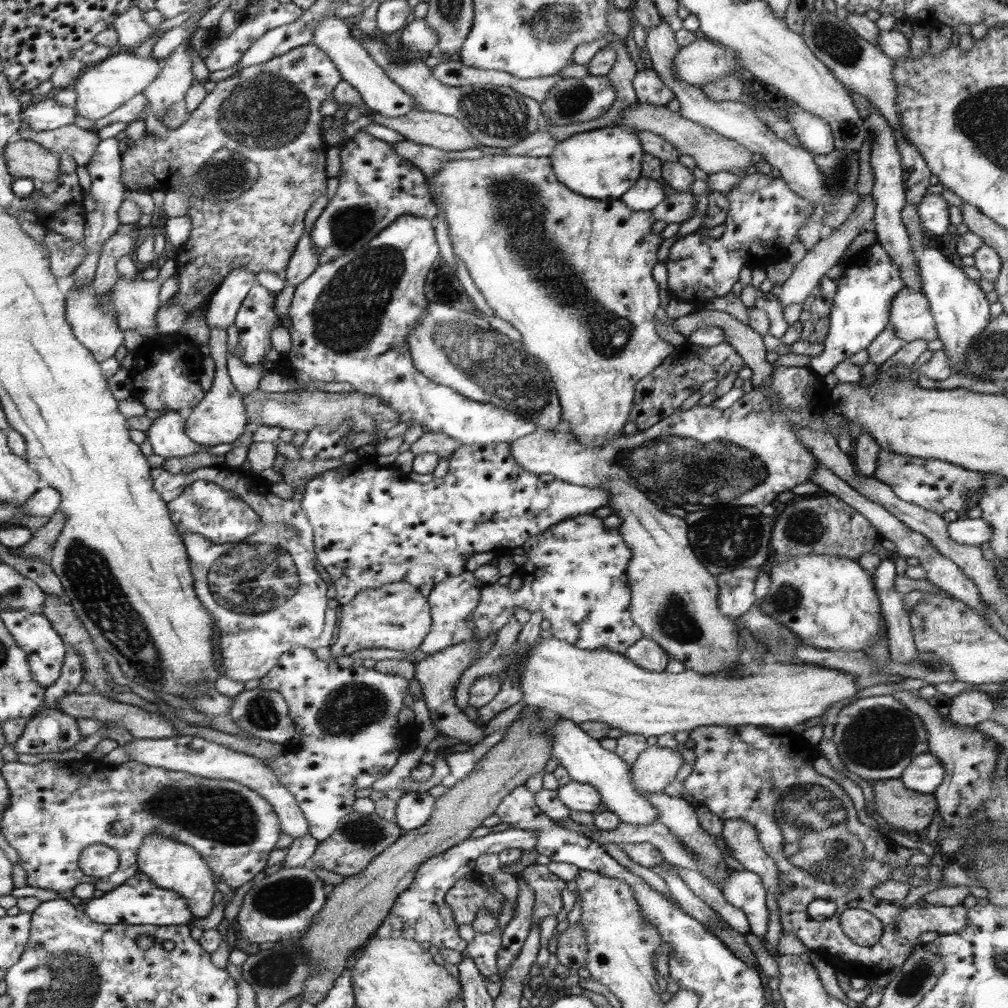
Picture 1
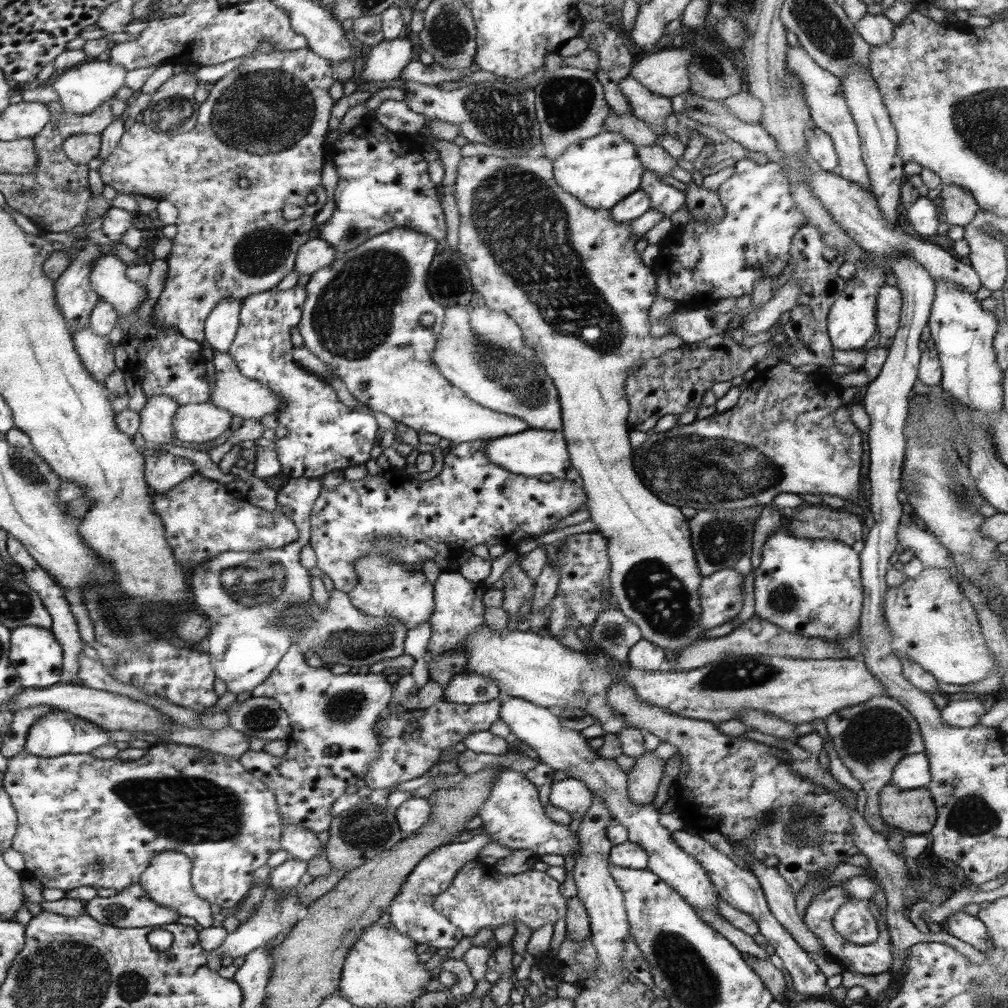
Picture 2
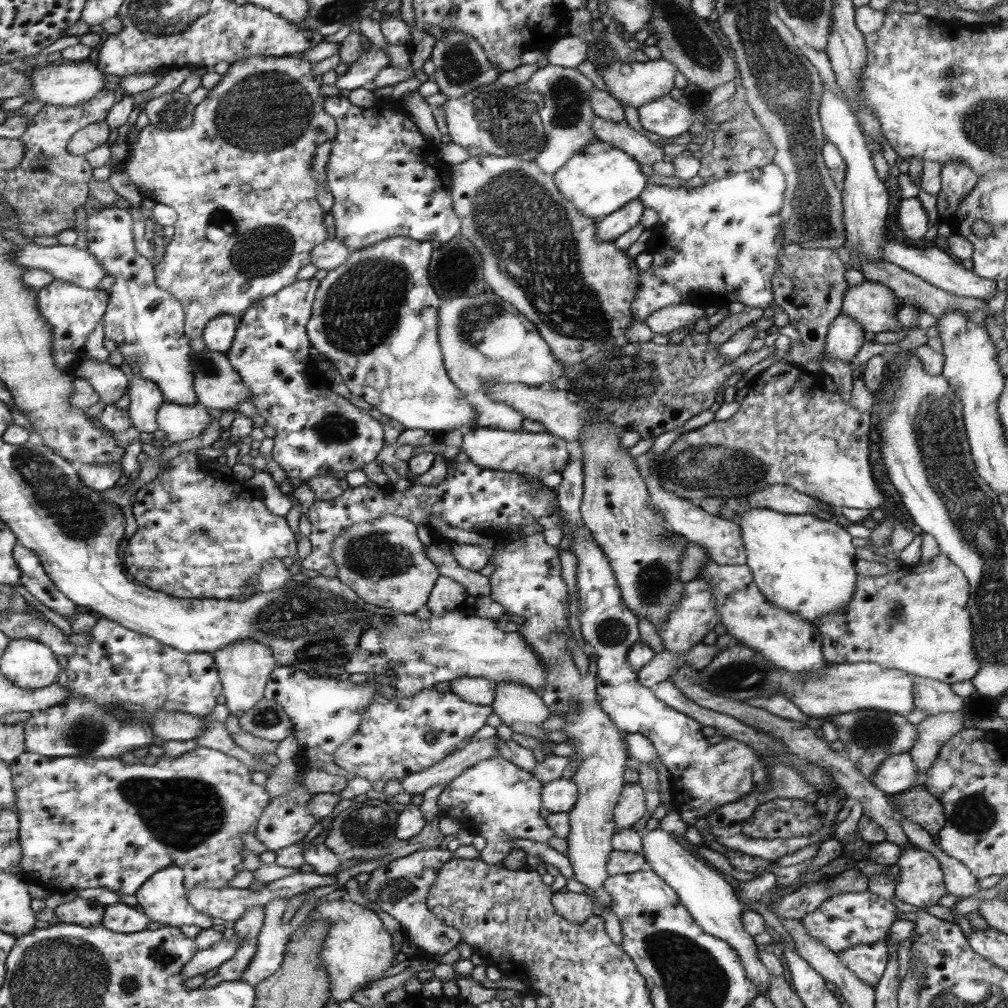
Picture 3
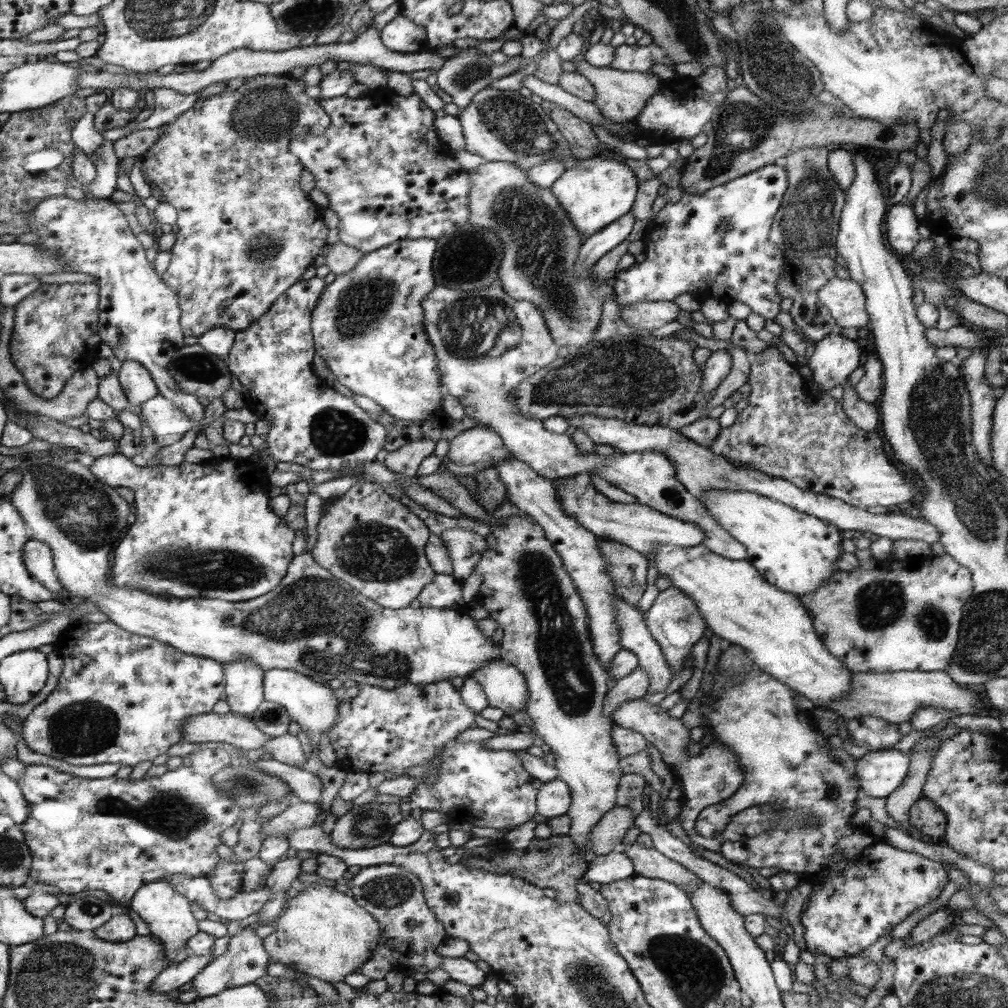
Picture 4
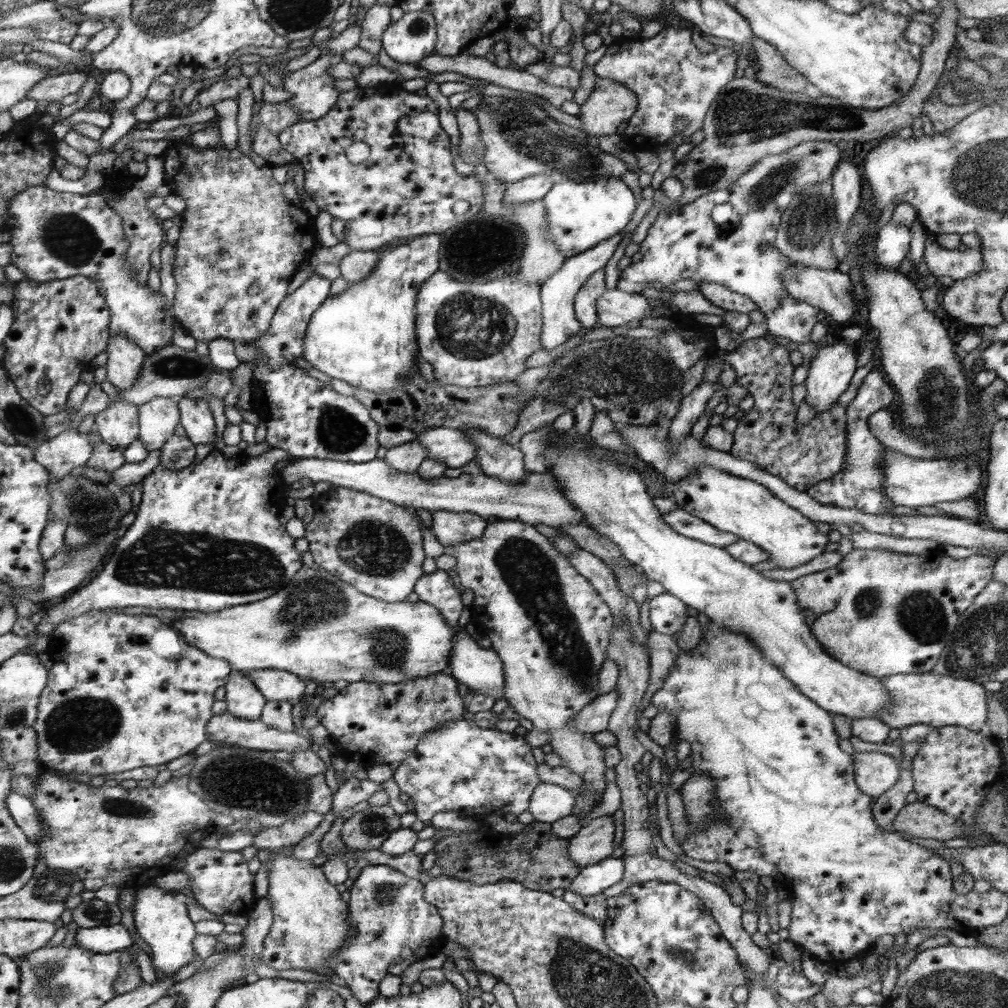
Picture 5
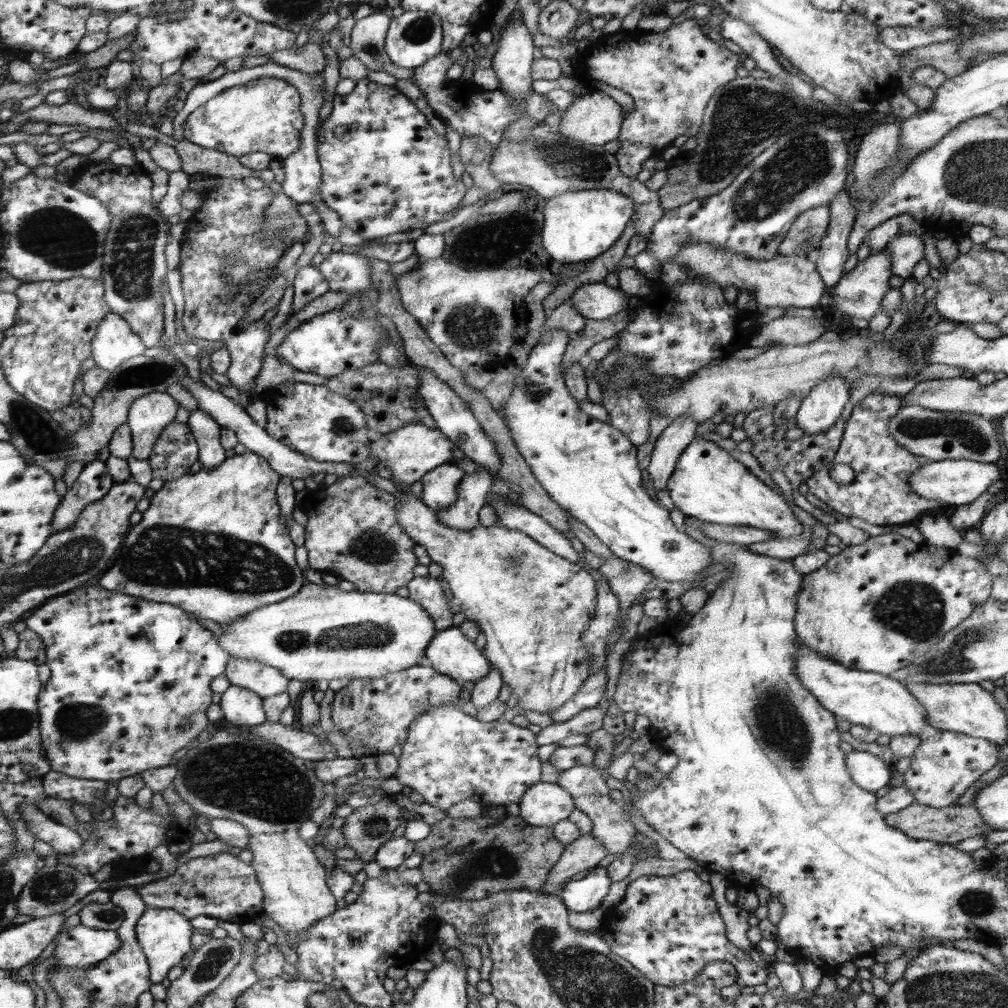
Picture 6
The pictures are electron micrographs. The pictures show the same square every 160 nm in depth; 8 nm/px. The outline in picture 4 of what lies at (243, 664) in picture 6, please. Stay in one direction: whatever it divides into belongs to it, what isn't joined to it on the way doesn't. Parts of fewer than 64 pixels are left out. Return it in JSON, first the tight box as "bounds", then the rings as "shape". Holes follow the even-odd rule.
{"bounds":[264,668,342,752],"shape":[[[274,668],[265,670],[264,693],[266,701],[283,706],[291,720],[301,726],[302,732],[306,732],[310,738],[314,751],[319,752],[323,745],[327,744],[326,737],[323,737],[322,734],[328,733],[338,721],[339,704],[341,703],[338,696],[342,695],[341,692],[335,692],[330,685],[314,682],[311,677],[301,673]]]}

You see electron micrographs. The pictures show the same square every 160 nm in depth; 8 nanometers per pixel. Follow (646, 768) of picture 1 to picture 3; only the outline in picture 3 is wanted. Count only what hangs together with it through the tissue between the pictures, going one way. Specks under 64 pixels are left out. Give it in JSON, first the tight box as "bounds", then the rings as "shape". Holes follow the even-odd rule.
{"bounds":[614,783,646,832],"shape":[[[624,783],[614,808],[615,832],[633,828],[646,814],[646,799],[640,783]]]}

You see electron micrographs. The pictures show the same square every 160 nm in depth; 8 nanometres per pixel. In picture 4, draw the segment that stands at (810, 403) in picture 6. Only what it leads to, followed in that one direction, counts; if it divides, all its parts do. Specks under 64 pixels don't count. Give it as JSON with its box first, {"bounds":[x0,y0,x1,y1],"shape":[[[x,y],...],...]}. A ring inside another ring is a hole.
{"bounds":[807,328,861,394],"shape":[[[838,328],[814,343],[815,350],[808,358],[807,366],[812,370],[811,379],[820,385],[821,394],[842,384],[860,366],[861,345],[842,336]]]}

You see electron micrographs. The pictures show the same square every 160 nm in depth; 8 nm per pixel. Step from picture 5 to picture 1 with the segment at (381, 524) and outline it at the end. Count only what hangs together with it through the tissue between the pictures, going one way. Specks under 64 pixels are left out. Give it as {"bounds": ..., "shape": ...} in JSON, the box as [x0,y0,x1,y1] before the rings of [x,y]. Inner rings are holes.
{"bounds":[328,581,433,658],"shape":[[[408,581],[394,582],[385,584],[380,588],[370,588],[363,591],[350,603],[340,608],[340,617],[338,618],[335,639],[328,646],[330,654],[334,658],[338,656],[351,655],[356,650],[364,648],[390,648],[390,650],[399,650],[402,652],[418,652],[426,635],[432,630],[433,608],[429,604],[429,598],[424,598],[420,594],[420,588],[410,584]]]}

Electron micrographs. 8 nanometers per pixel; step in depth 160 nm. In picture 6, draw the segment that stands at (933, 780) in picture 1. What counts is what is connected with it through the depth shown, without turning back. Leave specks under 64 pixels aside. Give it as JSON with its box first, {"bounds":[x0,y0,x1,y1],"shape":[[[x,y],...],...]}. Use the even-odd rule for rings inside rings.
{"bounds":[845,749,890,792],"shape":[[[854,749],[845,755],[845,761],[852,780],[868,792],[878,792],[890,782],[890,766],[869,751]]]}

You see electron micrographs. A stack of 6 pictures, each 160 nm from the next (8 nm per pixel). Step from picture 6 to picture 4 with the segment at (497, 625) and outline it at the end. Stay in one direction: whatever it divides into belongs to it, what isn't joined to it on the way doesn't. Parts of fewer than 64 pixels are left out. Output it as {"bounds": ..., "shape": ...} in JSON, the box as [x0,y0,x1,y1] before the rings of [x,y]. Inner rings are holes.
{"bounds":[474,516,623,863],"shape":[[[512,516],[508,517],[505,521],[506,525],[500,525],[498,527],[492,526],[491,533],[485,538],[486,551],[482,552],[482,559],[480,559],[476,567],[474,567],[474,573],[484,578],[476,599],[486,606],[488,617],[496,620],[498,628],[501,628],[502,632],[504,632],[502,640],[499,642],[499,658],[506,660],[506,663],[512,665],[512,667],[518,668],[518,671],[524,676],[524,680],[526,680],[529,699],[527,700],[524,712],[532,719],[532,730],[542,736],[544,742],[550,746],[550,752],[555,754],[555,767],[558,769],[558,779],[563,780],[571,790],[571,806],[567,813],[567,816],[571,819],[571,825],[567,835],[574,841],[576,850],[584,855],[584,859],[590,863],[594,856],[586,855],[585,846],[587,846],[587,840],[589,840],[594,825],[598,824],[598,821],[604,817],[606,812],[609,812],[614,806],[617,806],[616,792],[618,792],[618,781],[623,775],[620,765],[618,765],[621,756],[618,754],[616,744],[614,744],[614,740],[612,740],[611,737],[611,730],[615,724],[603,711],[604,699],[610,687],[610,678],[594,652],[594,647],[589,635],[588,611],[586,611],[586,607],[584,607],[584,601],[582,601],[582,597],[578,594],[574,581],[572,581],[572,578],[566,573],[564,566],[561,564],[560,556],[558,556],[556,550],[552,548],[552,543],[546,539],[544,530],[542,530],[540,525],[532,518],[525,519],[524,517]]]}

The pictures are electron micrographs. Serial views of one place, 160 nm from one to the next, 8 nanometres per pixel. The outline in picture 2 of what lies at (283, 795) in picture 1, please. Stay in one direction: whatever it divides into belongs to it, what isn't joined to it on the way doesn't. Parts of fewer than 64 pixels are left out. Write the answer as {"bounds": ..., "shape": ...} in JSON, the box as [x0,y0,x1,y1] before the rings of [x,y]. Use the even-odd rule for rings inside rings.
{"bounds":[281,823,325,861],"shape":[[[286,823],[284,827],[281,849],[286,850],[289,856],[309,861],[325,849],[322,847],[317,833],[304,828],[304,825]]]}

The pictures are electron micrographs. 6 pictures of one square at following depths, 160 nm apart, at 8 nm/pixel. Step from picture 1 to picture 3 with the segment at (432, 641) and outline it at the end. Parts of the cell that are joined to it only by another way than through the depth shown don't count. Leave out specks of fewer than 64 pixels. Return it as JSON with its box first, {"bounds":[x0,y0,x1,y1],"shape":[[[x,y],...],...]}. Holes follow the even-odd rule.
{"bounds":[425,576,477,615],"shape":[[[441,576],[433,588],[429,603],[425,606],[432,615],[442,615],[446,612],[457,611],[464,615],[475,612],[477,598],[467,594],[462,584],[448,577]]]}

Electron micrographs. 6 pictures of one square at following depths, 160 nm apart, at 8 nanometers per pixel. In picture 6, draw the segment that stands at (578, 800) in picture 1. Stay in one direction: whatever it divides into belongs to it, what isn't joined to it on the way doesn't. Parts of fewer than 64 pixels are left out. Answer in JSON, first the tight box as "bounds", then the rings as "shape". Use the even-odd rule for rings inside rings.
{"bounds":[518,782,576,827],"shape":[[[539,782],[531,786],[518,802],[520,818],[532,826],[551,827],[567,820],[576,809],[574,798],[558,784]]]}

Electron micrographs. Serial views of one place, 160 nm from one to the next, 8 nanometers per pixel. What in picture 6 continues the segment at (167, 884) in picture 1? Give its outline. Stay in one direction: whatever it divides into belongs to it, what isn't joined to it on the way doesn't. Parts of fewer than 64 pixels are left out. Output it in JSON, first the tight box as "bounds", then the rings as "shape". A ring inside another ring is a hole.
{"bounds":[136,906,195,984],"shape":[[[147,906],[144,914],[138,919],[136,933],[137,940],[149,957],[152,981],[158,984],[166,978],[168,970],[178,966],[182,958],[188,954],[188,950],[192,948],[190,938],[193,938],[195,930],[192,930],[190,918],[185,917],[180,911],[173,908]]]}

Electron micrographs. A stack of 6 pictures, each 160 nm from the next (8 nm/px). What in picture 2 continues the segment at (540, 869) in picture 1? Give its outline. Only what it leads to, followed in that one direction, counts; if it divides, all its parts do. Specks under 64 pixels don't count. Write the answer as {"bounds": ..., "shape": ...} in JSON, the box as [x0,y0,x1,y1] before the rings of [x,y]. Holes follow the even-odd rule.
{"bounds":[436,858,567,937],"shape":[[[477,858],[465,863],[454,877],[453,883],[436,898],[436,907],[463,932],[463,936],[474,937],[480,928],[492,928],[495,931],[504,924],[514,925],[514,918],[524,922],[528,928],[538,930],[545,924],[555,924],[560,918],[565,918],[567,898],[560,893],[560,886],[546,871],[532,868],[520,874],[500,874],[496,872],[495,865],[481,864]]]}

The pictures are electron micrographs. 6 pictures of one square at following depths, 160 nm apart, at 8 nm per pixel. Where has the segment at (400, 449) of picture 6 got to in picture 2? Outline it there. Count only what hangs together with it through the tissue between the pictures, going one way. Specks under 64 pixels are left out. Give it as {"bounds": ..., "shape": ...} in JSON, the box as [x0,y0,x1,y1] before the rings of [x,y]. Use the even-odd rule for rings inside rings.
{"bounds":[486,429,579,482],"shape":[[[528,429],[510,436],[486,438],[486,456],[510,472],[528,477],[540,478],[542,474],[551,474],[554,479],[579,482],[579,472],[570,462],[565,436],[561,430],[547,431]]]}

